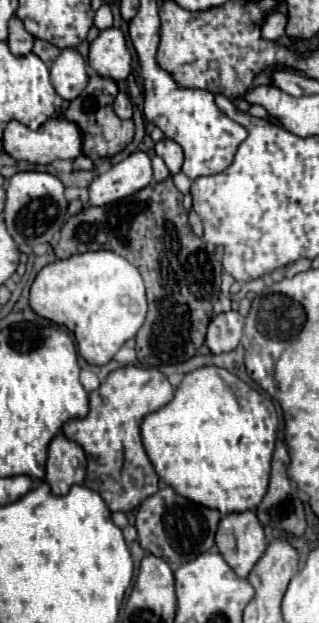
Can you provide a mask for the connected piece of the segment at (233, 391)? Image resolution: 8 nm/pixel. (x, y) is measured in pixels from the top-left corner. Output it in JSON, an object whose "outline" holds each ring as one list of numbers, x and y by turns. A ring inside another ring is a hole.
{"outline":[[205,366,189,372,175,390,173,400,161,410,145,416,141,424,143,446,157,476,179,496,211,510,219,510,221,514,255,510,269,486,271,456,277,438,277,414,275,408,269,408,269,402,267,396,249,388,227,370]]}

